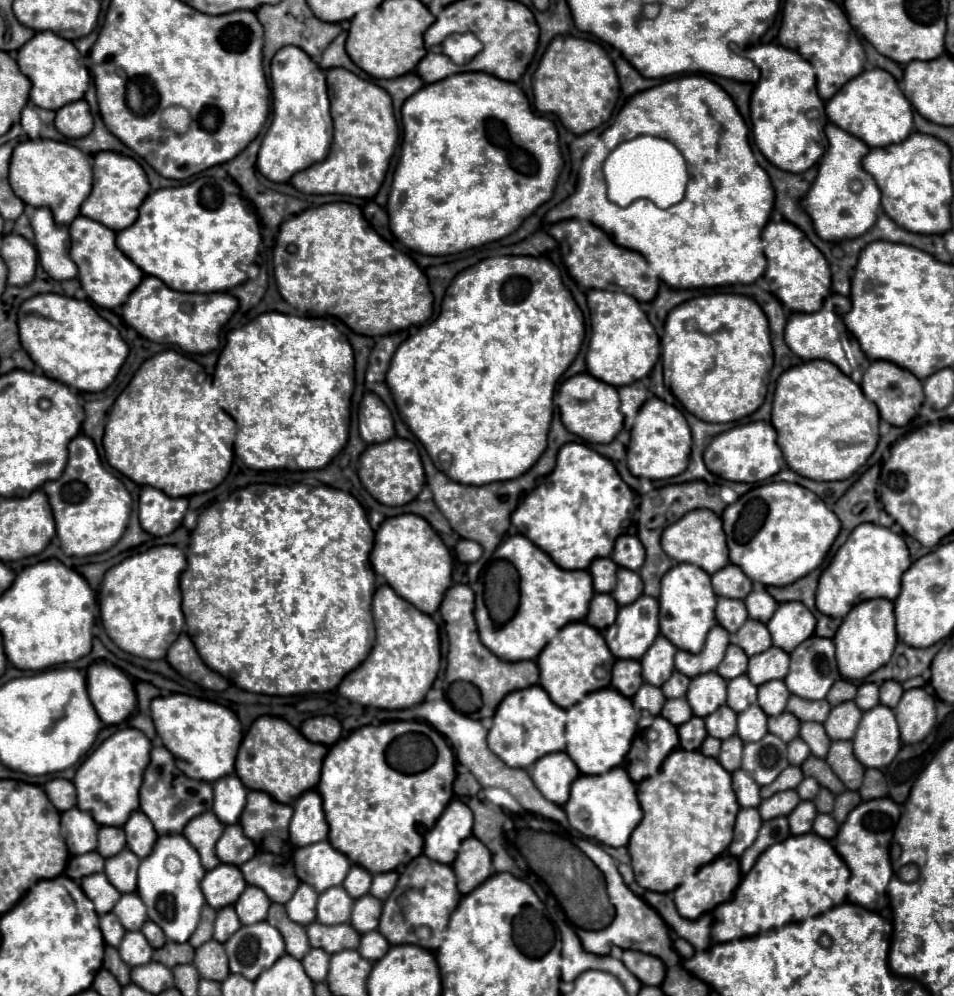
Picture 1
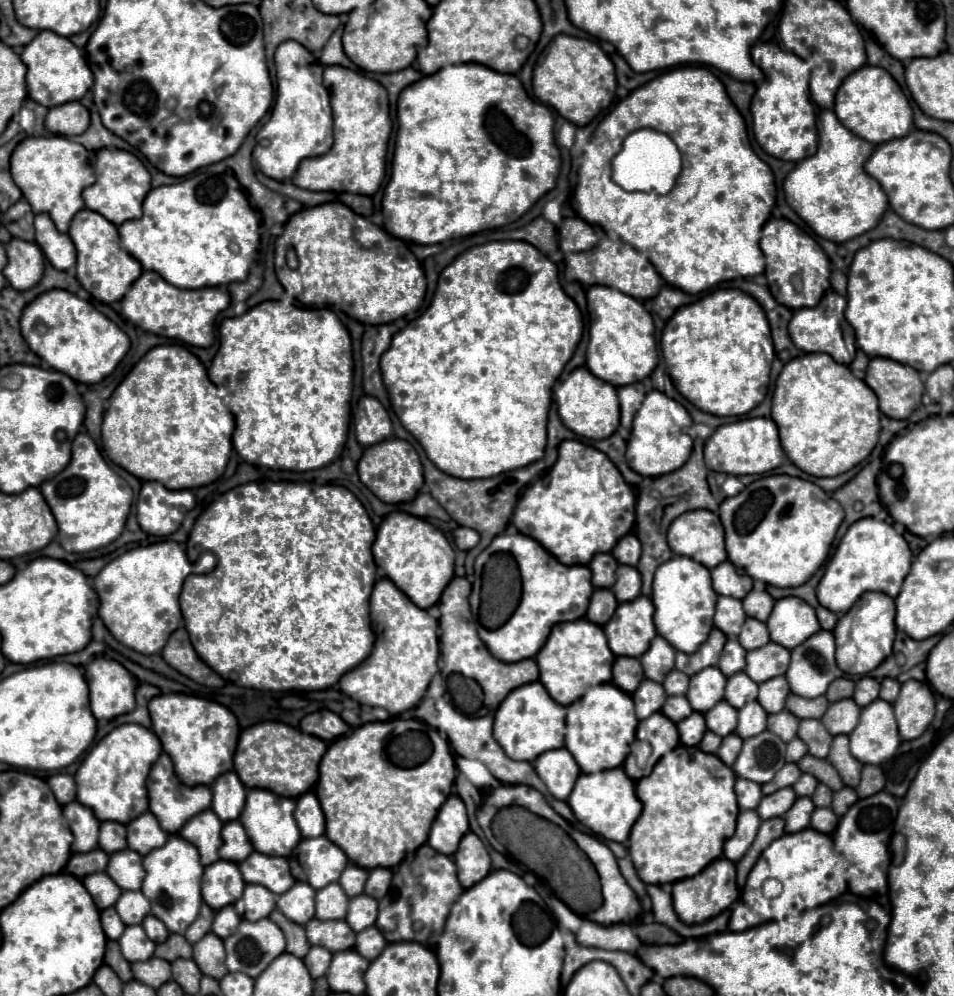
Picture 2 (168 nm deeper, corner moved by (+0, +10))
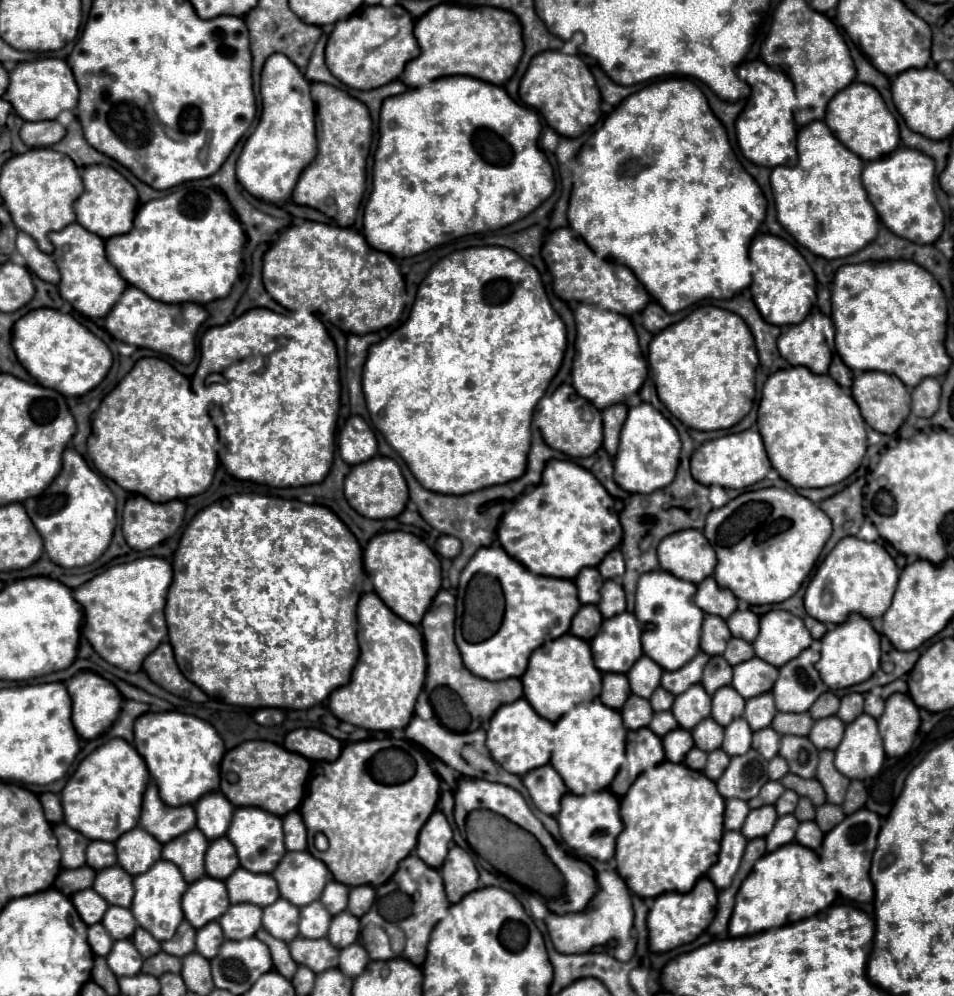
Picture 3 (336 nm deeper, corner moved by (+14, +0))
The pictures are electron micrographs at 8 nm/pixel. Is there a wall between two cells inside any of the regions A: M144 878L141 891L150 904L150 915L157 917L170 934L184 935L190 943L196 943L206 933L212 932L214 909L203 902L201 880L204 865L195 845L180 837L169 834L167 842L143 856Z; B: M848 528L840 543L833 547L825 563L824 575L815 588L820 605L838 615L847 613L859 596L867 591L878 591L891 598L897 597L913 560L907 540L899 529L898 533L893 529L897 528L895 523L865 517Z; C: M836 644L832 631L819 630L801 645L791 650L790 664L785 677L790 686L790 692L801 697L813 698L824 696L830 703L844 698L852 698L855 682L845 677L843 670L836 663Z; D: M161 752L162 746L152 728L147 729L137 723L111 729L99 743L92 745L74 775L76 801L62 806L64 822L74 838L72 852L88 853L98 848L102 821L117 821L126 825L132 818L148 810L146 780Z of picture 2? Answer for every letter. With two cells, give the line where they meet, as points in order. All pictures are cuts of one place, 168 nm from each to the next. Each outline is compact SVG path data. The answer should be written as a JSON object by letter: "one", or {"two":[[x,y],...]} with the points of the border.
{"A":{"two":[[203,902],[199,907],[198,914],[188,925],[184,935]]},"B":"one","C":{"two":[[844,675],[838,676],[823,693],[824,695]]},"D":{"two":[[76,800],[85,804],[100,822]]}}

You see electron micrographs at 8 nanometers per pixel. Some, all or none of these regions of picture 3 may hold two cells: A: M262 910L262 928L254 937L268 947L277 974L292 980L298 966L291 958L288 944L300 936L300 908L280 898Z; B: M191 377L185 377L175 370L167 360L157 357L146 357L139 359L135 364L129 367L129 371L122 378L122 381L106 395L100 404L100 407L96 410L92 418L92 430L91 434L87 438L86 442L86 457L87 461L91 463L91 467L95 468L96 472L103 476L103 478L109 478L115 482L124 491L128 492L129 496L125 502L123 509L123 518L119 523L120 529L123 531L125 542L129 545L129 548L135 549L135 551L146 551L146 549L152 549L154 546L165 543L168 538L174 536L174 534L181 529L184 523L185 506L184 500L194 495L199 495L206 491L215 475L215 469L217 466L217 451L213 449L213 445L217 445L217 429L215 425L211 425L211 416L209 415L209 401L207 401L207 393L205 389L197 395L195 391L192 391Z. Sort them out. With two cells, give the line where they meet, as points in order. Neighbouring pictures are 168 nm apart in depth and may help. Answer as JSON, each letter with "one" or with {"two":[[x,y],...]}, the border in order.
{"A":{"two":[[262,928],[275,937],[287,944]]},"B":{"two":[[129,495],[131,493],[142,494],[153,502],[166,502],[173,498],[183,500]]}}

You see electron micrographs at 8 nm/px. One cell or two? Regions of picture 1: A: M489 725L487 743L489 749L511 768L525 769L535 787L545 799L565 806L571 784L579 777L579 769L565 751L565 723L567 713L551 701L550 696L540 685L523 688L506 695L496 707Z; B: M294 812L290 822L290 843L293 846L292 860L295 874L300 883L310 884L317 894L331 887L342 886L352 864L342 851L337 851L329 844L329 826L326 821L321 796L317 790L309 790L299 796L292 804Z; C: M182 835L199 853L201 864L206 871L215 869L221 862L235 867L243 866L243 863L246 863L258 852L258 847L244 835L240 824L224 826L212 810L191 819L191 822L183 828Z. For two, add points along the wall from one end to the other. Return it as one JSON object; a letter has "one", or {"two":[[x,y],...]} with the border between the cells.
{"A":{"two":[[562,751],[558,750],[544,754],[527,769]]},"B":{"two":[[327,840],[323,839],[305,846],[293,848]]},"C":{"two":[[226,826],[215,843],[215,853],[222,861]]}}

